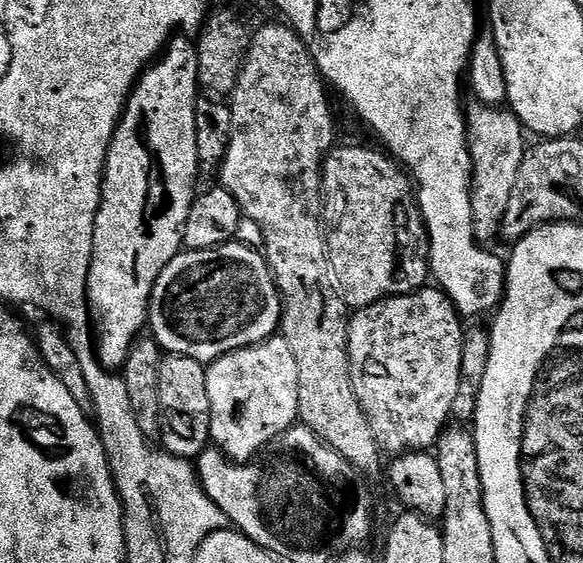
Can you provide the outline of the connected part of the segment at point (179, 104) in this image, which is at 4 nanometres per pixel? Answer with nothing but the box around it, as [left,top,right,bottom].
[87,36,199,371]

